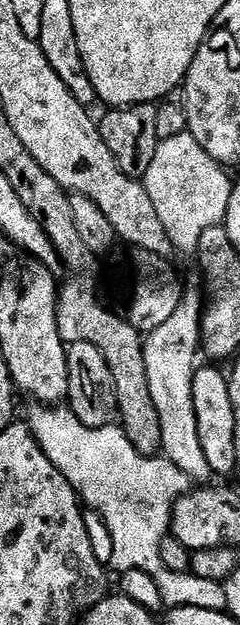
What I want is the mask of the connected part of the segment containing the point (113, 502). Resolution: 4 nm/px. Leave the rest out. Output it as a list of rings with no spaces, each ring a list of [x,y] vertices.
[[[183,294],[178,300],[176,309],[172,313],[172,317],[168,317],[168,321],[164,321],[164,325],[160,325],[160,329],[149,332],[145,336],[144,346],[142,352],[144,353],[144,369],[148,369],[148,389],[152,389],[152,402],[156,404],[156,413],[160,413],[160,433],[162,434],[162,451],[164,455],[167,455],[174,463],[169,463],[168,460],[162,459],[163,457],[147,457],[141,455],[136,448],[132,445],[132,441],[128,441],[128,437],[122,432],[121,426],[111,425],[109,427],[89,427],[84,425],[76,416],[74,412],[70,410],[69,406],[66,405],[34,405],[30,411],[30,419],[28,418],[28,426],[30,431],[36,437],[36,441],[44,449],[44,453],[48,457],[48,461],[52,461],[52,465],[56,465],[56,469],[60,469],[60,473],[64,473],[64,477],[72,486],[74,486],[75,491],[78,493],[79,500],[87,508],[90,507],[94,511],[99,511],[102,514],[102,519],[106,522],[106,527],[110,530],[110,539],[114,542],[114,567],[118,570],[118,573],[125,573],[128,571],[143,571],[152,576],[153,579],[161,580],[162,575],[166,575],[170,571],[170,567],[166,564],[166,559],[162,556],[162,542],[165,541],[166,535],[171,534],[170,529],[170,518],[172,517],[172,509],[174,508],[174,502],[180,498],[181,495],[186,494],[187,491],[191,490],[192,482],[188,476],[191,475],[192,478],[198,479],[194,481],[206,481],[211,478],[212,472],[208,465],[208,460],[204,455],[203,446],[200,445],[199,430],[197,428],[196,410],[192,399],[192,383],[193,375],[196,370],[196,362],[194,363],[194,354],[199,354],[200,344],[202,341],[202,309],[204,303],[201,298],[198,299],[194,295]]]

